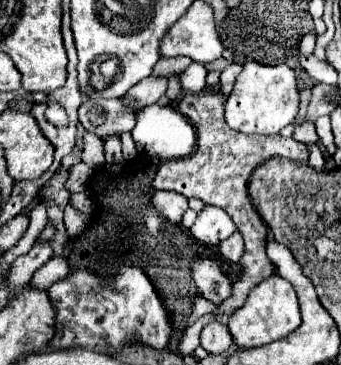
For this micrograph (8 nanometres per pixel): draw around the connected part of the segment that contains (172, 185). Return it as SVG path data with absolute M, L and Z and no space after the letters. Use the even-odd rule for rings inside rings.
M202 90L196 94L184 94L180 100L180 112L190 120L190 124L196 130L196 150L188 154L186 158L168 160L164 162L154 180L154 190L174 190L178 194L184 194L186 198L200 198L206 204L222 208L236 224L238 232L244 238L244 254L240 258L242 276L240 282L236 280L232 284L232 294L226 302L222 302L218 308L226 314L232 314L236 308L240 308L250 290L256 286L256 282L262 282L264 278L274 274L274 266L266 256L266 238L268 238L268 226L258 214L258 210L252 206L252 200L248 196L248 182L252 172L266 160L278 156L278 158L290 158L294 162L308 162L308 148L302 142L296 142L292 138L282 136L250 136L236 130L230 130L224 122L224 102L222 94L216 90Z

